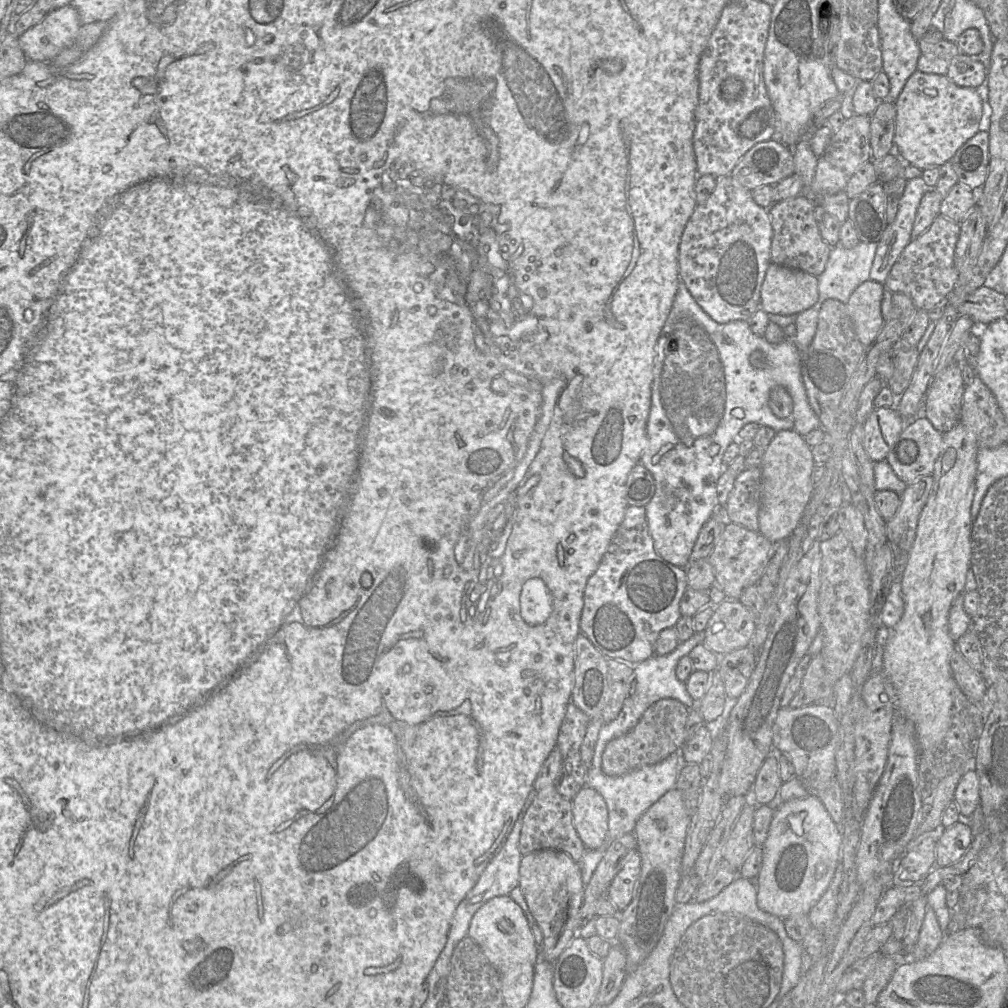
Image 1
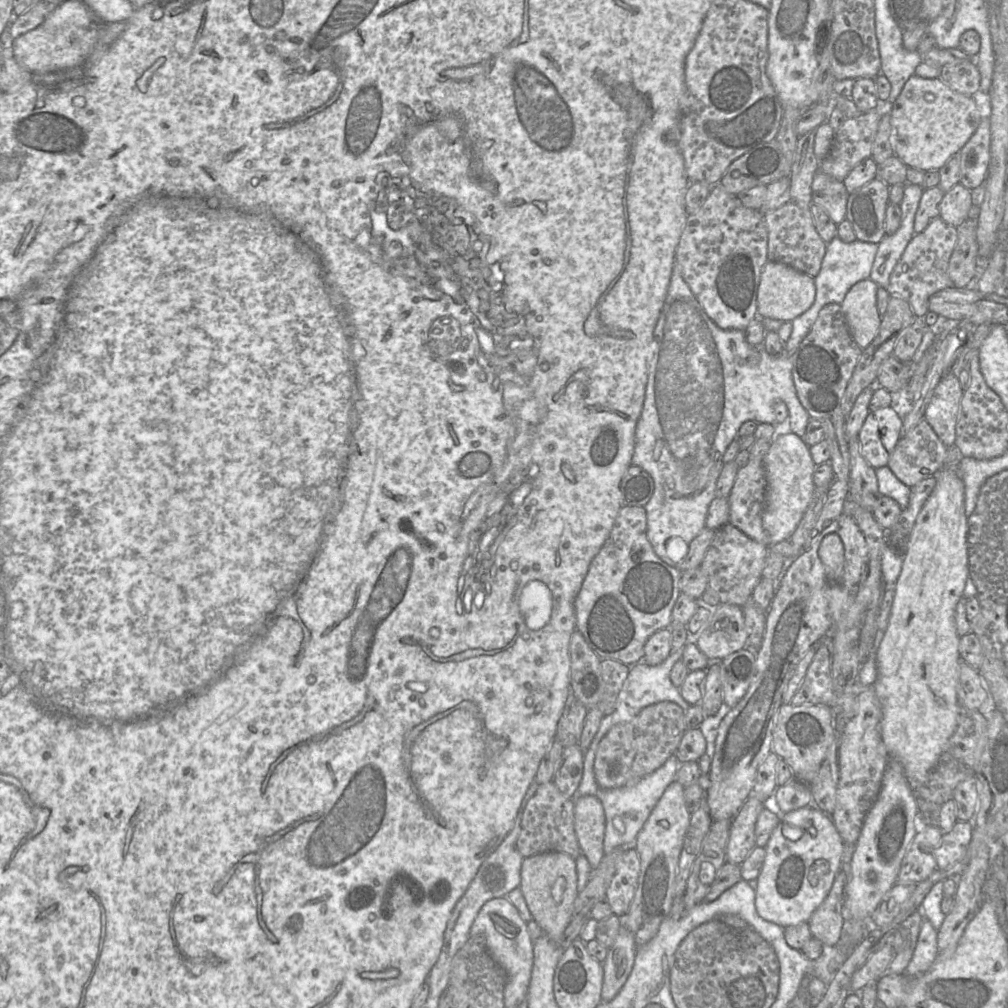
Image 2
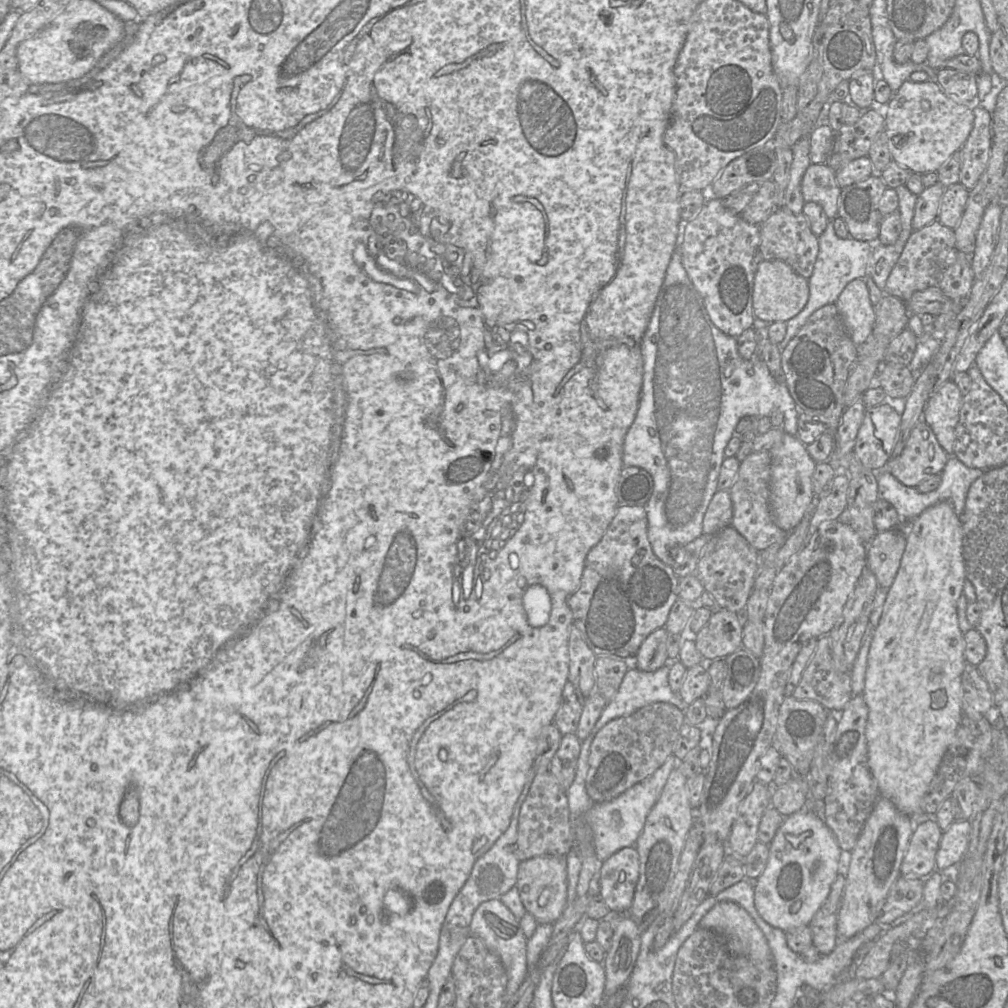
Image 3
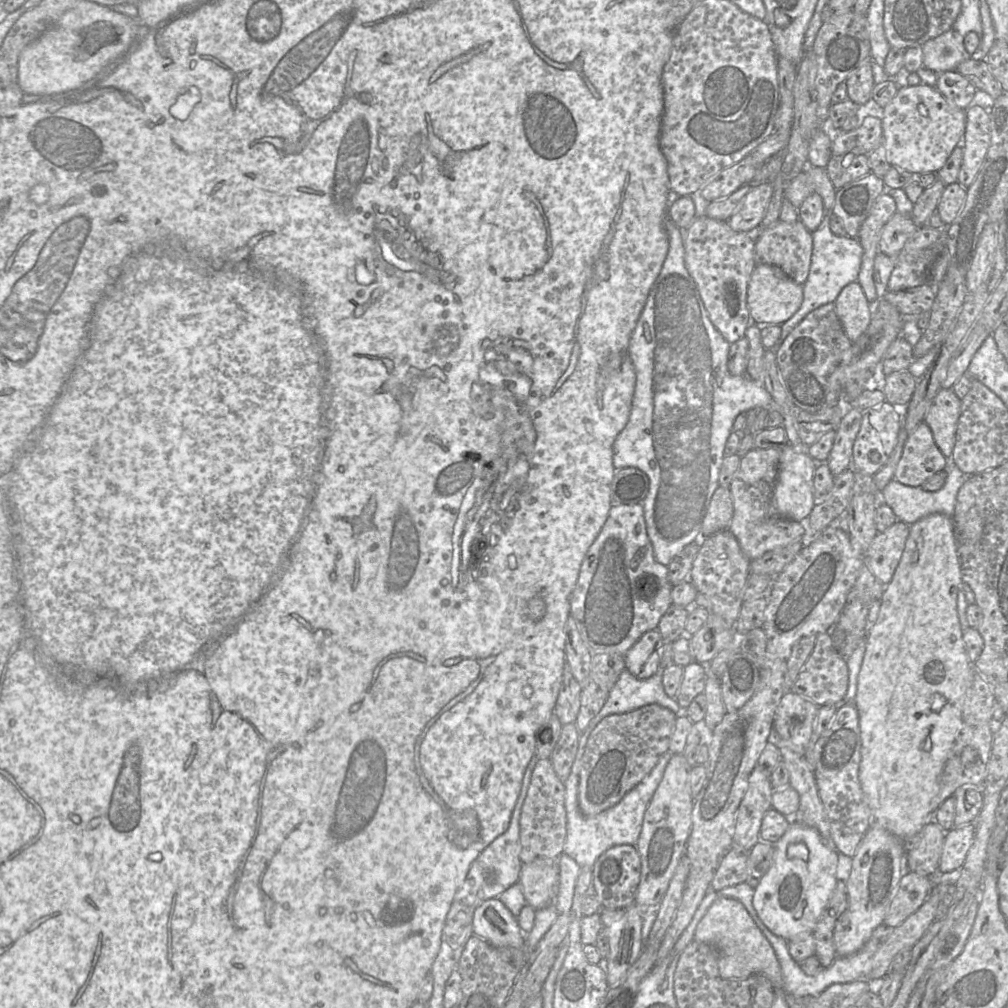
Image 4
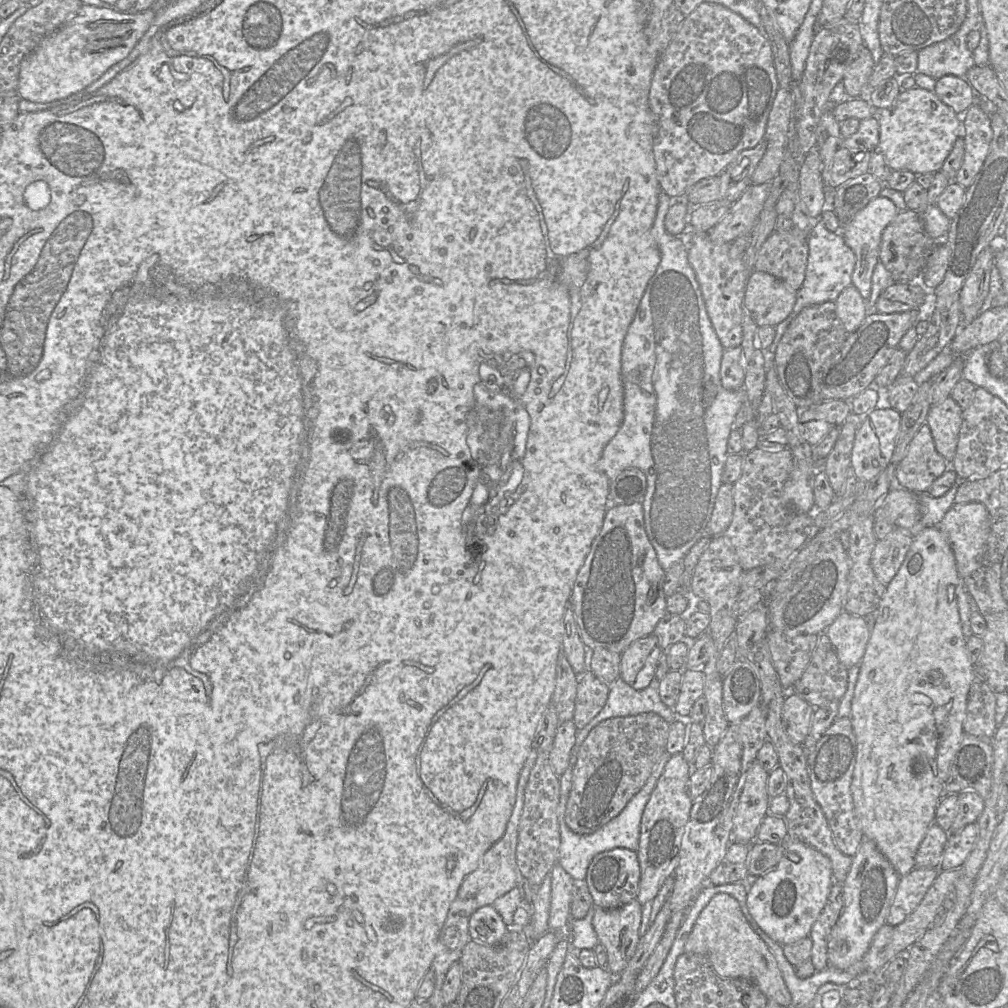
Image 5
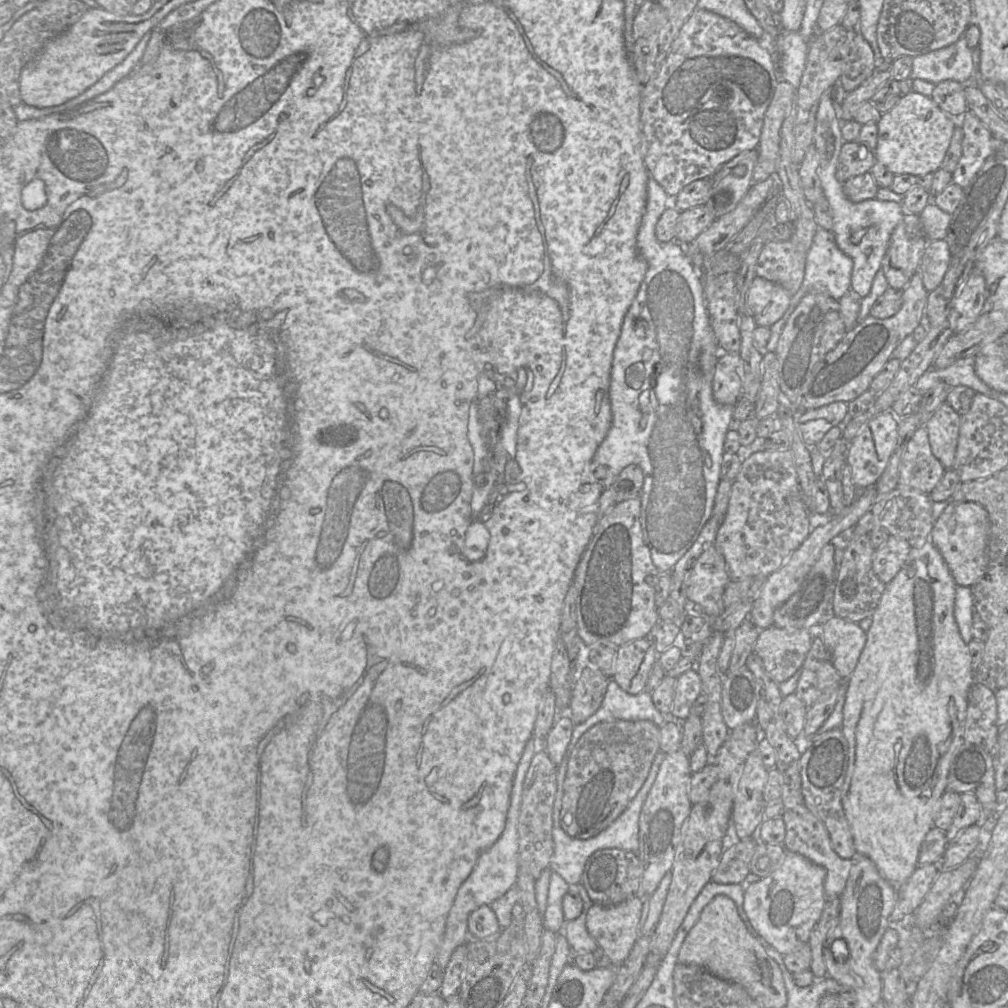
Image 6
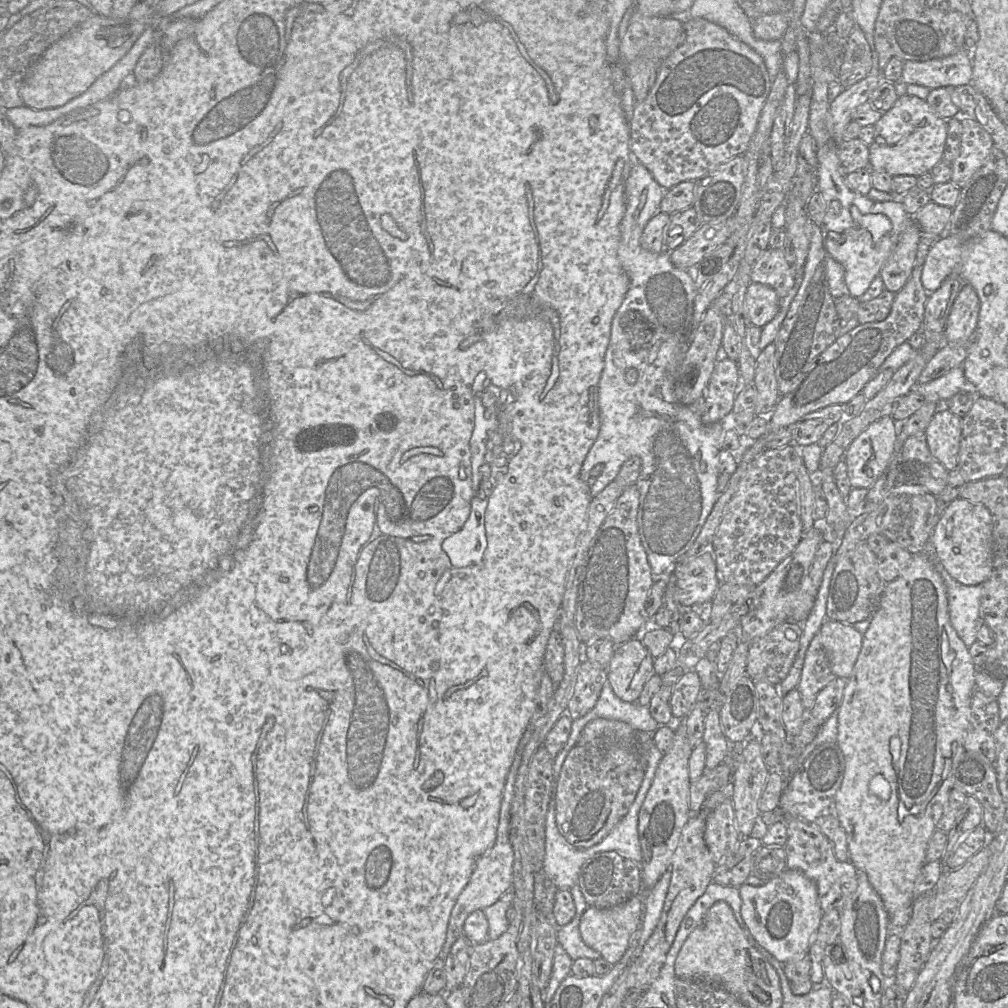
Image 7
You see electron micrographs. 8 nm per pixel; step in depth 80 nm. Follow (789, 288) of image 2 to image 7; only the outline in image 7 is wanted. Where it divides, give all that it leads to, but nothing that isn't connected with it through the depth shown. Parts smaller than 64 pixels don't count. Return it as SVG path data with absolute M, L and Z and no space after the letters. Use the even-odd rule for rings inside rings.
M751 282L745 295L745 308L752 325L762 328L779 311L780 298L773 288Z

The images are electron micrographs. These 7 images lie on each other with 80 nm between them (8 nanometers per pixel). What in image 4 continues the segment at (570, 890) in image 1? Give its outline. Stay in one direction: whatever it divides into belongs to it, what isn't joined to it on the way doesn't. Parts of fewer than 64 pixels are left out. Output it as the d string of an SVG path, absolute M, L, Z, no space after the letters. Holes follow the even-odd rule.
M537 858L522 864L519 883L527 905L533 909L554 905L559 884L557 859Z

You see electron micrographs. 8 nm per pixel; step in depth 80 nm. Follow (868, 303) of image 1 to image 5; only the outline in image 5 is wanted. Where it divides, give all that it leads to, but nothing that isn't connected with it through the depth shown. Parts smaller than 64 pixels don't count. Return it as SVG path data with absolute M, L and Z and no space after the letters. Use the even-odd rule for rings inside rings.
M853 285L845 288L835 303L837 315L847 333L856 331L868 315L866 300Z

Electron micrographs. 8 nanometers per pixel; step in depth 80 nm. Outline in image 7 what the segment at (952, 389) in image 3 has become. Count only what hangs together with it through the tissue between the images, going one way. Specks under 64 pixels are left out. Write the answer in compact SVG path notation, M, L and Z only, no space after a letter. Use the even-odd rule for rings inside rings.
M944 406L934 414L925 430L932 456L948 471L957 469L961 434L961 418Z

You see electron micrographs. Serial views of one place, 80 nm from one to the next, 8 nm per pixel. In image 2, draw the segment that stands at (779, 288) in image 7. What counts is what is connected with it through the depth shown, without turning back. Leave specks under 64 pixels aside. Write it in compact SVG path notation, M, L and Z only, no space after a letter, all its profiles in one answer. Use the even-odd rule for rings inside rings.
M789 201L775 210L763 214L768 231L768 260L783 262L815 278L821 269L827 243L816 231L809 207L800 207L795 202Z

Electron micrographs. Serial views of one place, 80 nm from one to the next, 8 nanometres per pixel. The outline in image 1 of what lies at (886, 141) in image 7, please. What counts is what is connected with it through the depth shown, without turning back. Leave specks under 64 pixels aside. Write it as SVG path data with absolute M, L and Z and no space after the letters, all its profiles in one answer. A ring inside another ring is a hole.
M916 70L894 104L894 152L905 164L920 170L940 167L949 162L957 150L980 131L983 105L976 89L960 87L946 75Z

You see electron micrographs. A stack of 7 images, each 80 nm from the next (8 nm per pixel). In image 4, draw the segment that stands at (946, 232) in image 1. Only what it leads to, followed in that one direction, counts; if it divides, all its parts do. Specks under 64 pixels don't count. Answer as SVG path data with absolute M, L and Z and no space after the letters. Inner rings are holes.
M928 225L918 227L895 258L895 267L888 281L888 291L901 291L930 283L930 269L938 256L946 252L946 228Z

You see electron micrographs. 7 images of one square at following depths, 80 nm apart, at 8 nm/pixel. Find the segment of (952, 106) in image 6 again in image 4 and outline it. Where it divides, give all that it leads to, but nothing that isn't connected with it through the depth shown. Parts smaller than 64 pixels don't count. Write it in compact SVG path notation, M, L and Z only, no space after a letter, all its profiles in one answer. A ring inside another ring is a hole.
M957 70L938 74L935 87L949 102L965 110L970 106L977 90L973 83Z

